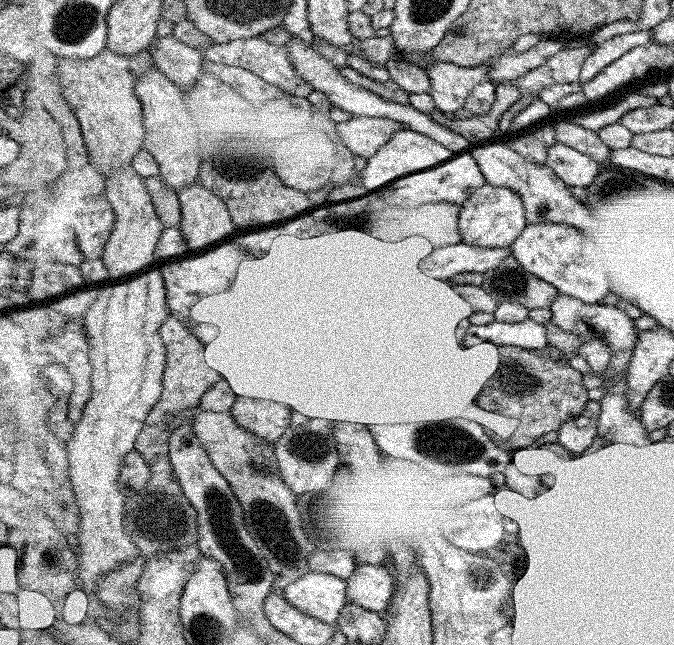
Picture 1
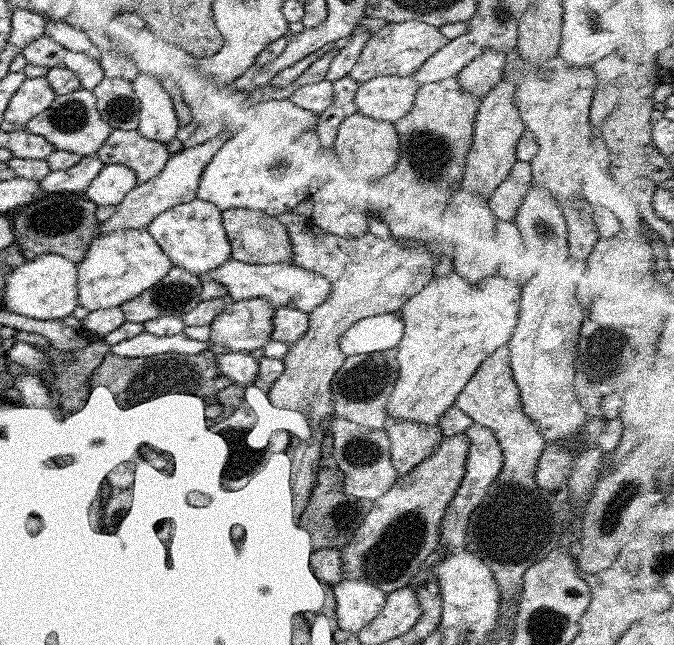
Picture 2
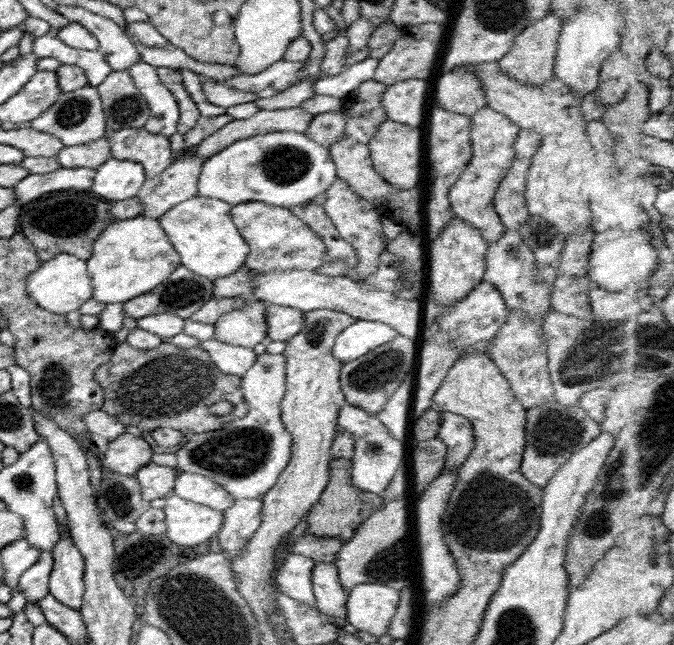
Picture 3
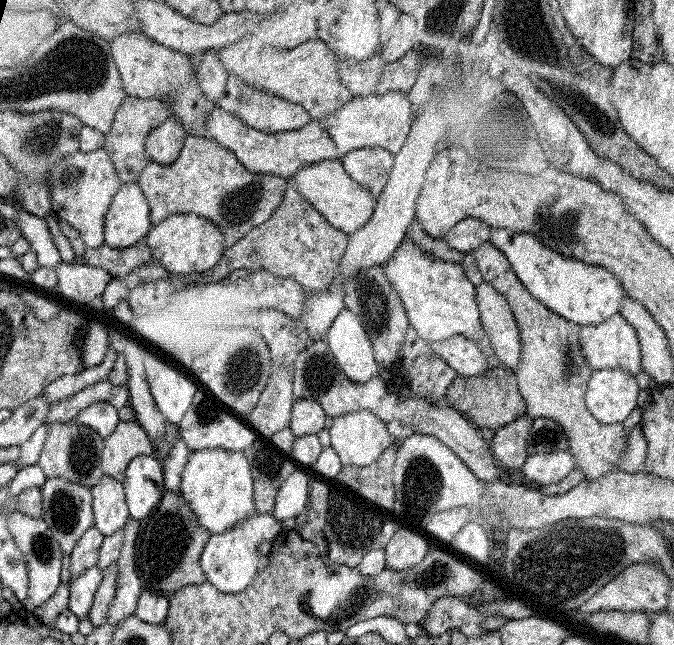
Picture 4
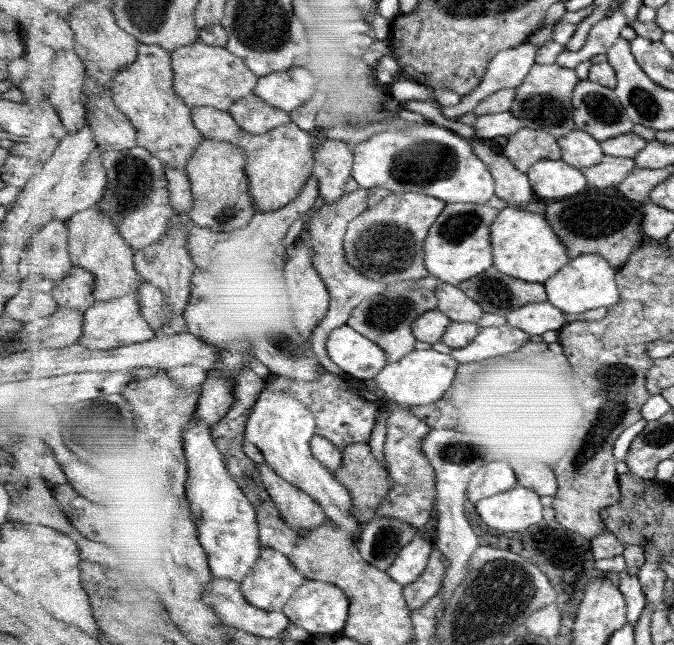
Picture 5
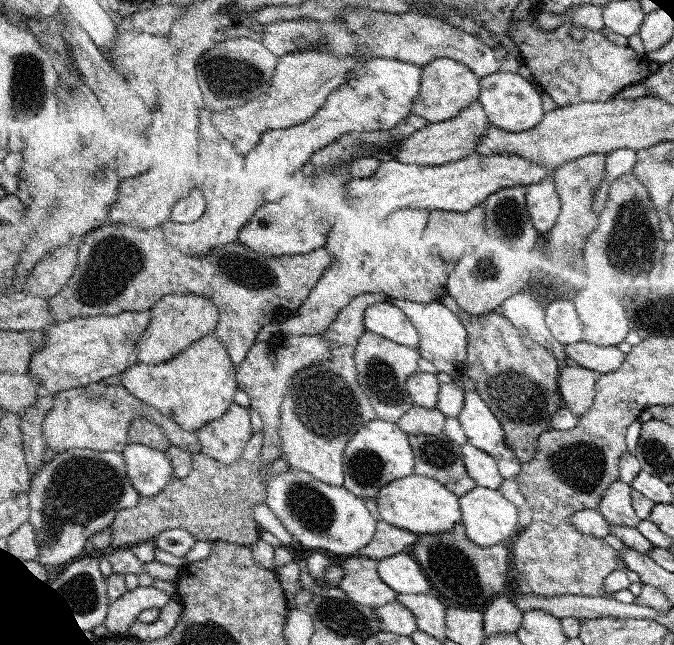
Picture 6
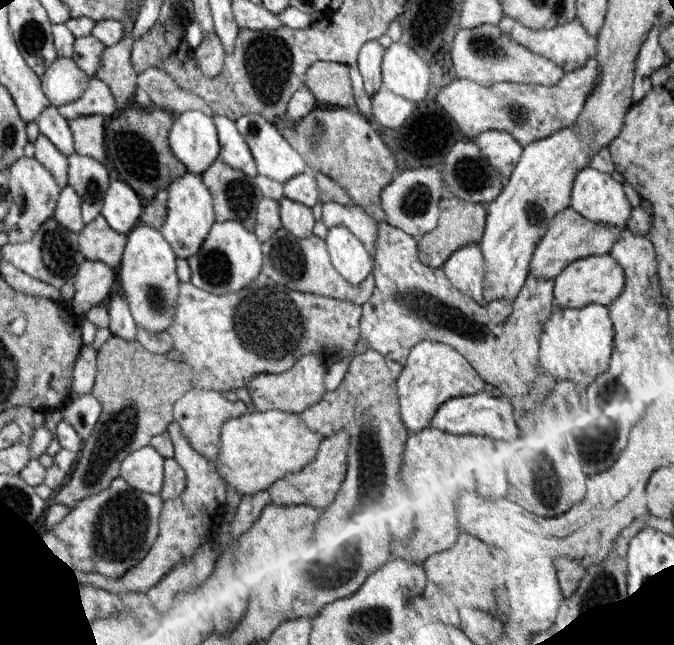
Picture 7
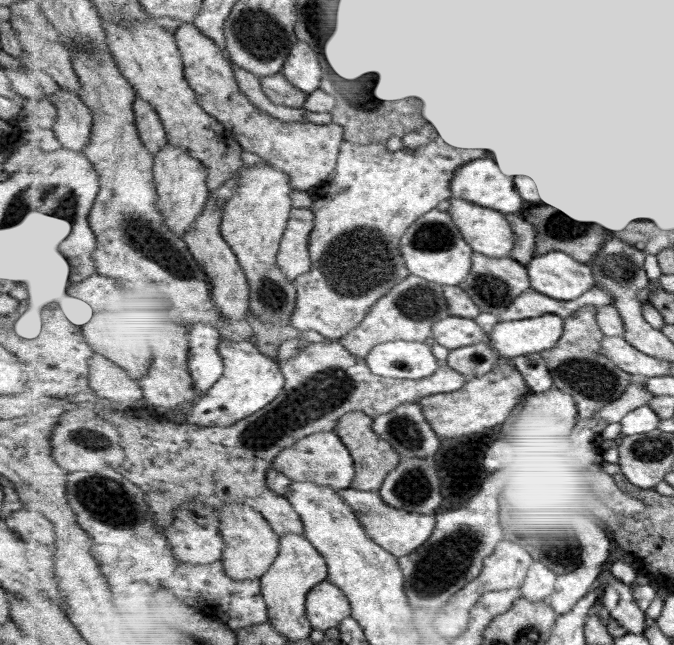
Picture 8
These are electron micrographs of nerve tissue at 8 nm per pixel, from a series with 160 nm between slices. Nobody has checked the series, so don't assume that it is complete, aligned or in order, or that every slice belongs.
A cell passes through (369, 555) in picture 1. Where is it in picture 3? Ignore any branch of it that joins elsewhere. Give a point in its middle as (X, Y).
(344, 507)

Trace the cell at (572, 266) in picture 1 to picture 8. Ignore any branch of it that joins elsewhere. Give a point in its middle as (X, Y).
(487, 232)

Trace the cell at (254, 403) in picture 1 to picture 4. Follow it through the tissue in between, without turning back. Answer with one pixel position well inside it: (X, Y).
(496, 316)

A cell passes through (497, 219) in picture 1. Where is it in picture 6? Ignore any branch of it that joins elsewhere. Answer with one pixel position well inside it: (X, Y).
(379, 452)

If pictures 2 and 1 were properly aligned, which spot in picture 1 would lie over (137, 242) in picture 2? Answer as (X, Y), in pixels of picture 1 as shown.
(538, 224)

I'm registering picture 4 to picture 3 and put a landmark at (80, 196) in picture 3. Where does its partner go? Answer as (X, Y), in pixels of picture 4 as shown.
(146, 533)

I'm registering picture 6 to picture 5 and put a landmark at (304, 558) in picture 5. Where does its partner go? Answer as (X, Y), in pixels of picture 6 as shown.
(468, 128)

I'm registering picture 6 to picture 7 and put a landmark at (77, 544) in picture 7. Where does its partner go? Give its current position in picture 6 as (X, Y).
(60, 523)

